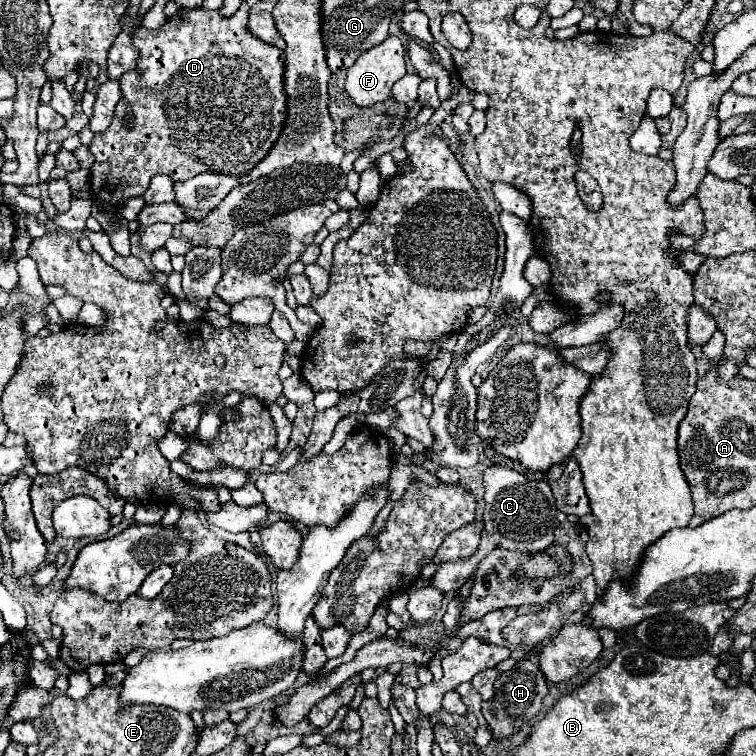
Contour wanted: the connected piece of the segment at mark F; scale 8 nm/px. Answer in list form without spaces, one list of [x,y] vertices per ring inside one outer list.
[[[388,36],[382,44],[360,54],[356,64],[348,70],[348,78],[346,78],[346,90],[348,90],[350,98],[354,100],[354,104],[372,106],[376,102],[386,100],[390,96],[394,82],[406,74],[404,54],[406,54],[406,50],[404,50],[404,44],[398,36]]]

